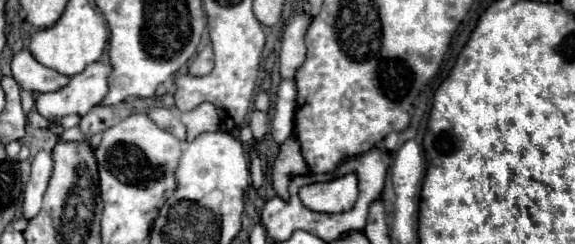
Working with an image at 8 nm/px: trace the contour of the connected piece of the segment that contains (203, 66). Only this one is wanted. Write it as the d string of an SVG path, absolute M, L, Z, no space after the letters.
M207 45L195 59L193 63L189 65L189 75L193 77L203 77L203 75L209 75L213 69L213 51L211 47Z

